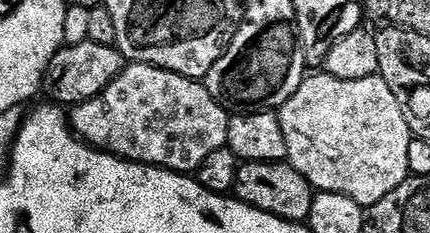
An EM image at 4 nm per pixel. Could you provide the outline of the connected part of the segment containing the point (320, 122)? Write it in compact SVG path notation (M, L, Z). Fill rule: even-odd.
M314 73L311 79L310 76L303 78L300 89L288 97L277 116L280 129L284 129L284 141L288 144L286 159L297 171L304 173L315 192L344 193L361 207L369 209L411 176L408 145L412 136L408 121L400 109L400 101L396 101L396 93L388 89L379 74L360 81L340 81L325 73Z

